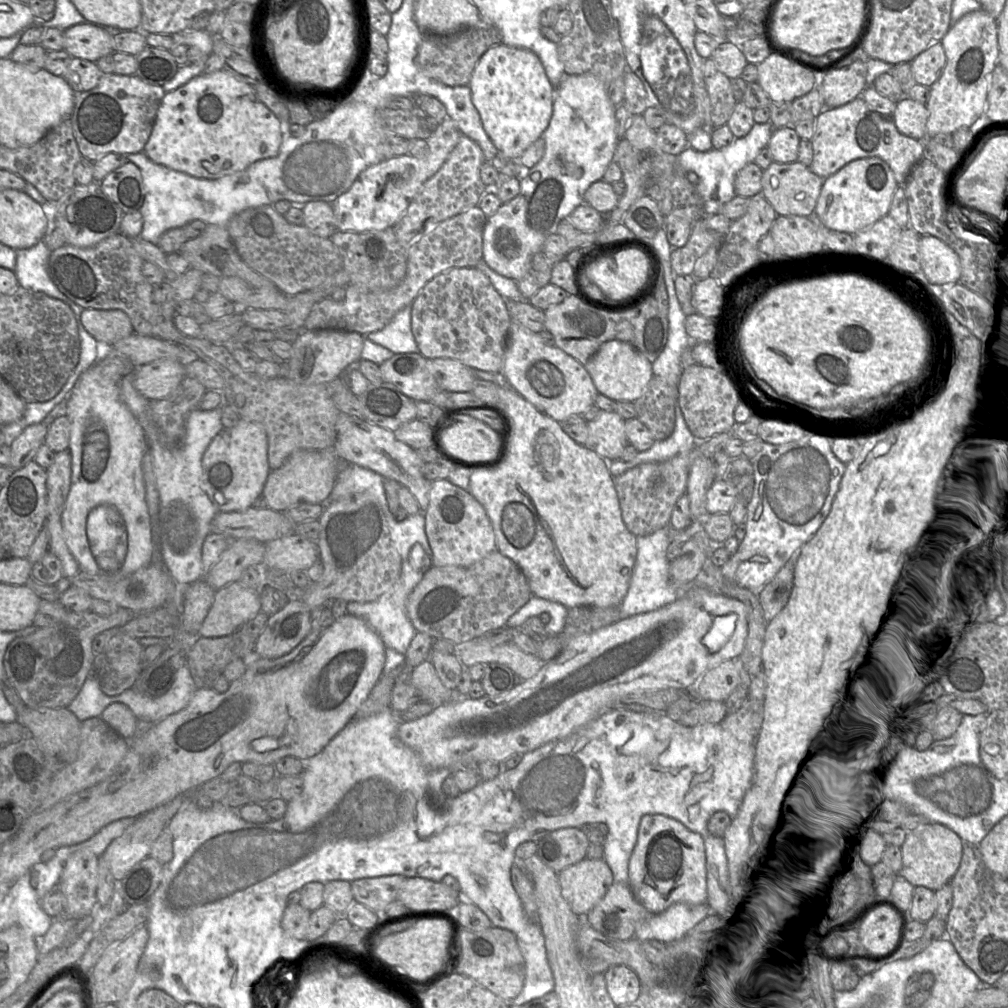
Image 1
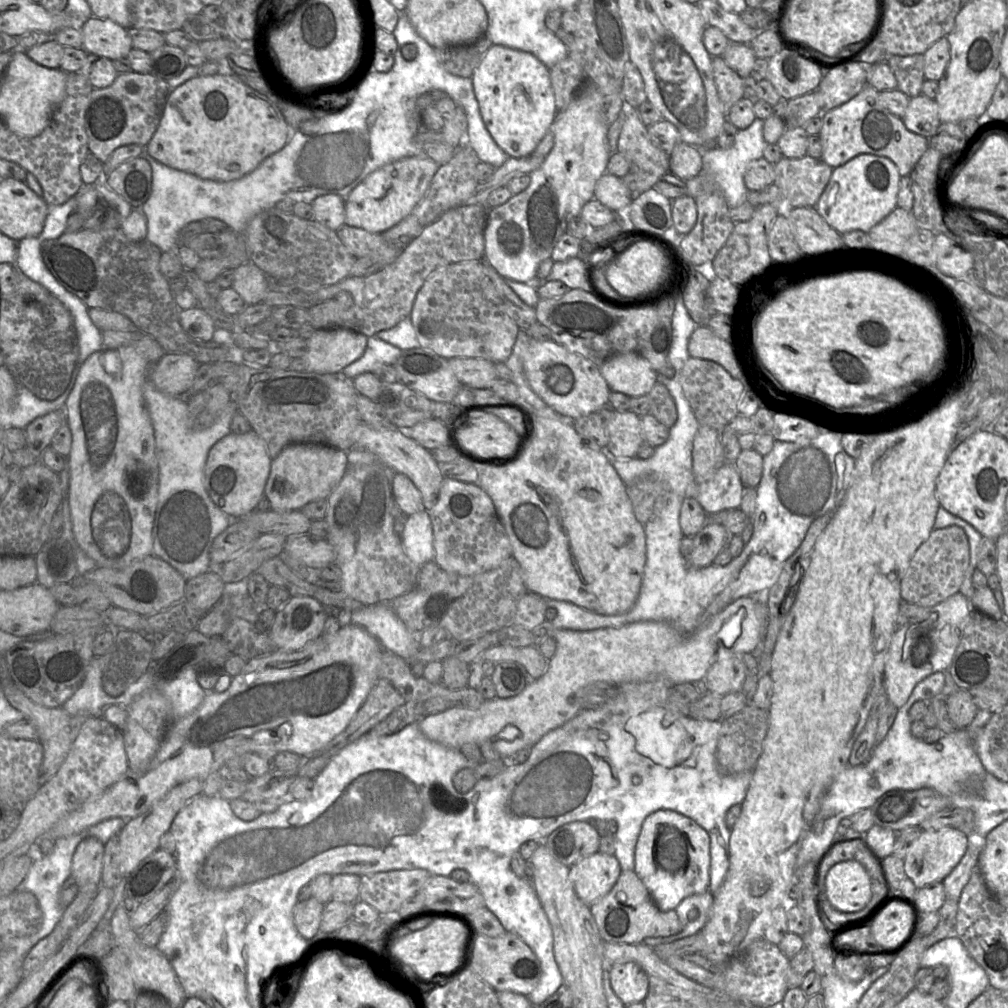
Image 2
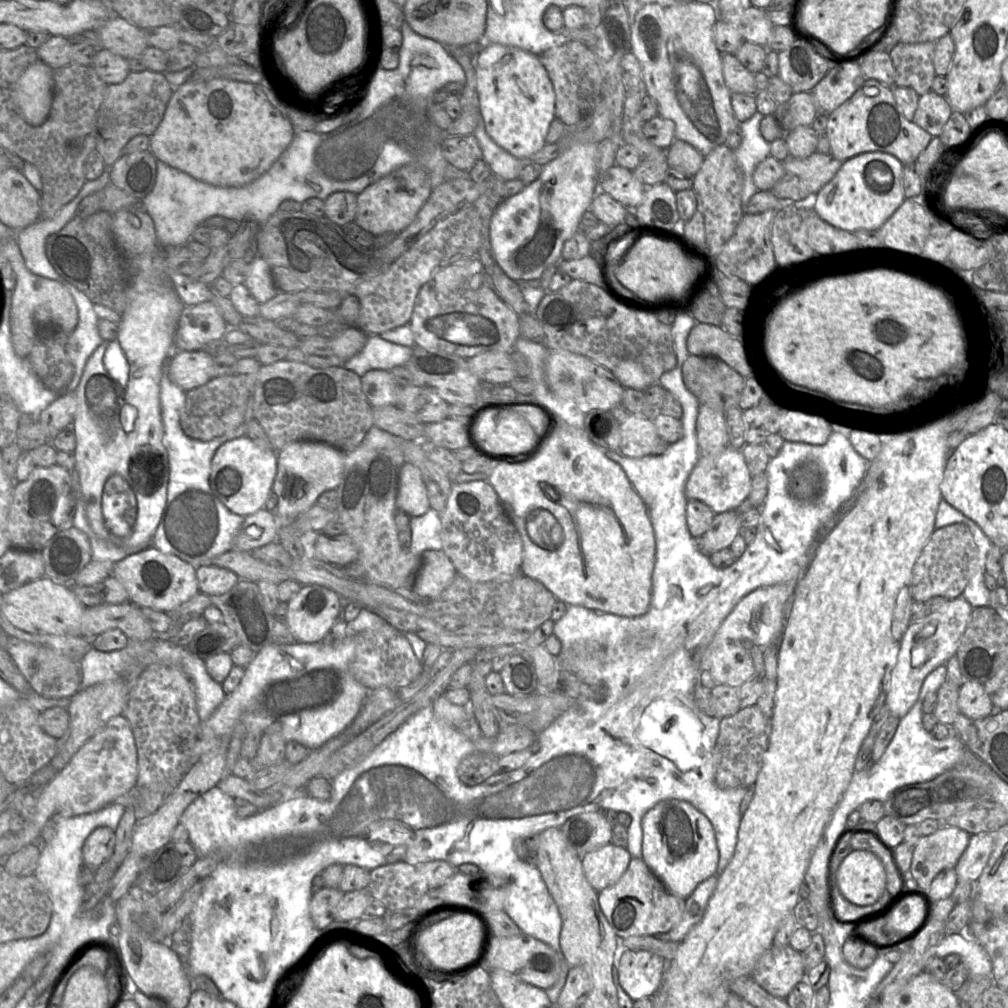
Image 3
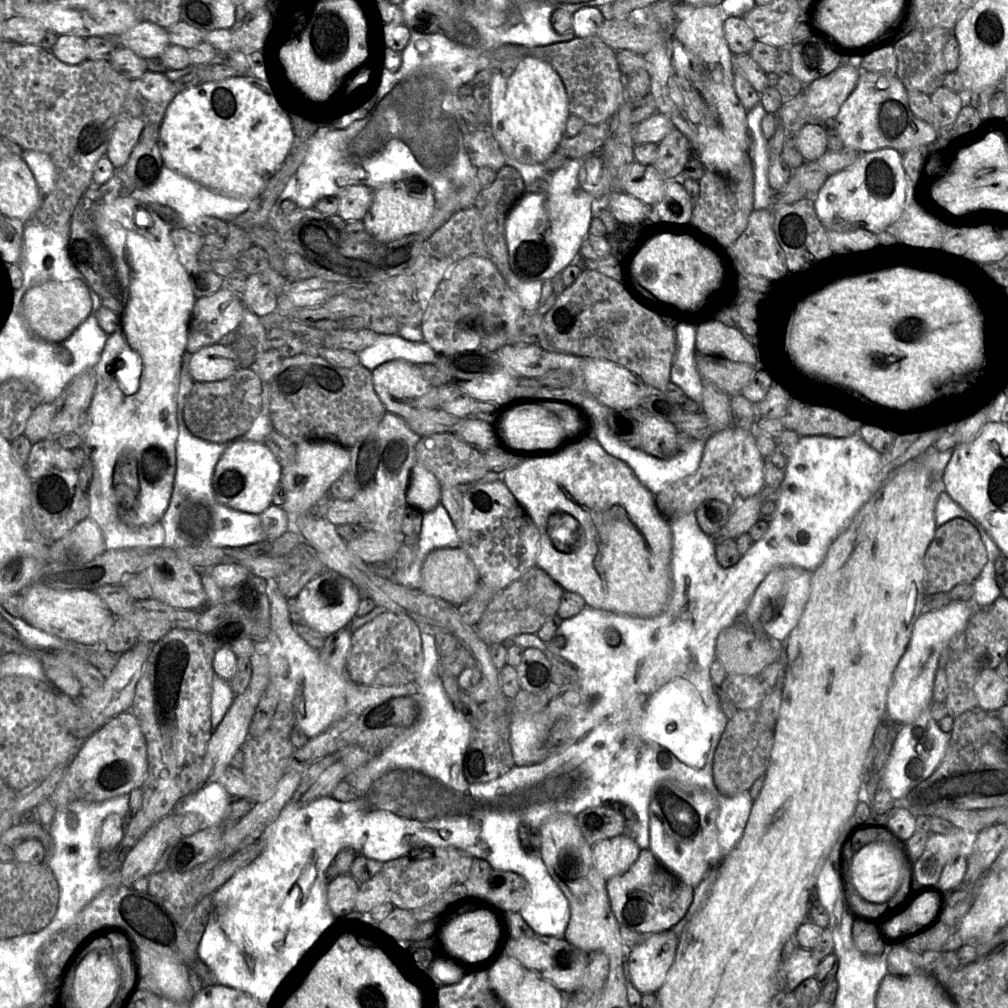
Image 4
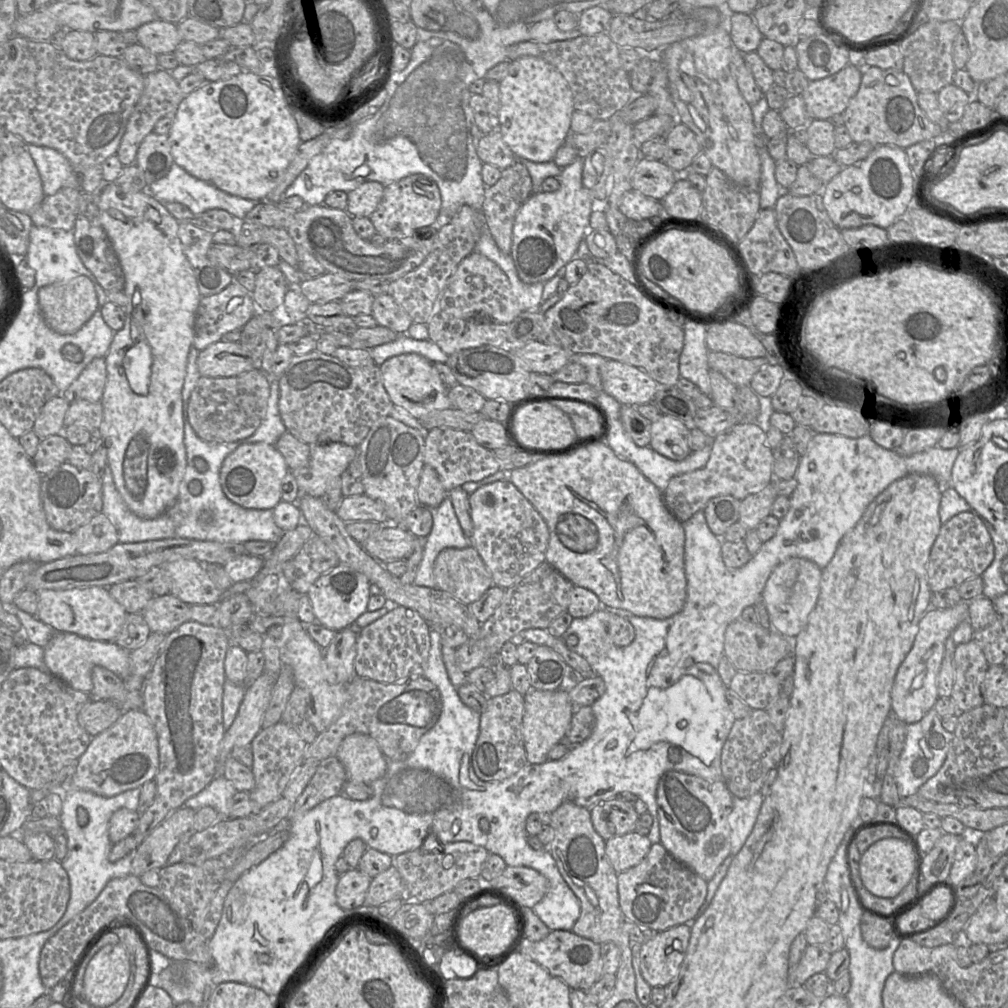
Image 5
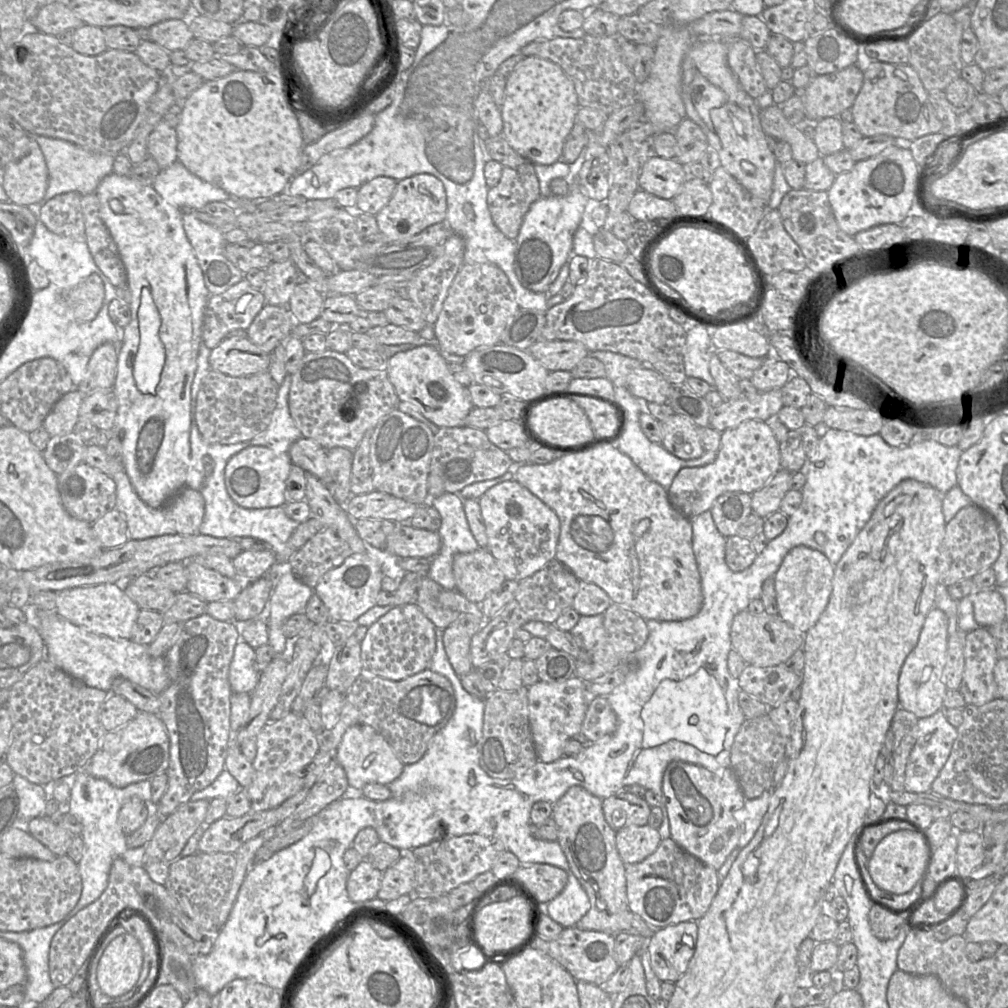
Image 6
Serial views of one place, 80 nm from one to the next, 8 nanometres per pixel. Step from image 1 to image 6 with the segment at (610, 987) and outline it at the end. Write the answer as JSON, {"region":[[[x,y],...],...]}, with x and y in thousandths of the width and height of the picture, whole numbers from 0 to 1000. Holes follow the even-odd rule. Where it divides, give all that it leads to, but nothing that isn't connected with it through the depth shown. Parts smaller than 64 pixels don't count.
{"region":[[[680,914],[652,922],[641,941],[645,957],[656,974],[672,974],[688,947],[692,930],[691,914]]]}

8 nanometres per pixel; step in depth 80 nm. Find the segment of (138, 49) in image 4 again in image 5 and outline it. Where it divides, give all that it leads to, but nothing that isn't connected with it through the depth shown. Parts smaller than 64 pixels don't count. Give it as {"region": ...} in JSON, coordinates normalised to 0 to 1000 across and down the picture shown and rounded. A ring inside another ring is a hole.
{"region":[[[162,20],[144,23],[134,31],[137,43],[154,55],[171,53],[181,42],[176,25]]]}

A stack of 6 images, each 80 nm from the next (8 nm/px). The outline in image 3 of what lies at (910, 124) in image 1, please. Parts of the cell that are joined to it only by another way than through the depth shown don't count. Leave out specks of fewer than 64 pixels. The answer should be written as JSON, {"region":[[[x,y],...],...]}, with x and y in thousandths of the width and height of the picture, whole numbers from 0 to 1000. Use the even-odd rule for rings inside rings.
{"region":[[[923,89],[913,95],[905,121],[926,136],[930,136],[933,135],[938,122],[944,112],[944,107],[938,96]]]}

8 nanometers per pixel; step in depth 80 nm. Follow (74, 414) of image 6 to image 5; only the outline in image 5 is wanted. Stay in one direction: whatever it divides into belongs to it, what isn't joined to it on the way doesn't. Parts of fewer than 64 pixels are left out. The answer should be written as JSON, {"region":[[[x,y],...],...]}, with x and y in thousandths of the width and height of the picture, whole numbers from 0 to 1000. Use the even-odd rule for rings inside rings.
{"region":[[[62,392],[51,395],[41,405],[32,427],[40,436],[61,430],[68,403],[69,400]]]}

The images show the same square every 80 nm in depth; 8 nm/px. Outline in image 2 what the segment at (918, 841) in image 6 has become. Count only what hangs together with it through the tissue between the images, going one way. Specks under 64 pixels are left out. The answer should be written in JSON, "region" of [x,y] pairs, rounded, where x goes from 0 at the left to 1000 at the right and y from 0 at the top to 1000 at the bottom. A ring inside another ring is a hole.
{"region":[[[848,853],[830,856],[820,866],[818,890],[831,905],[855,903],[864,892],[864,874],[858,861]]]}

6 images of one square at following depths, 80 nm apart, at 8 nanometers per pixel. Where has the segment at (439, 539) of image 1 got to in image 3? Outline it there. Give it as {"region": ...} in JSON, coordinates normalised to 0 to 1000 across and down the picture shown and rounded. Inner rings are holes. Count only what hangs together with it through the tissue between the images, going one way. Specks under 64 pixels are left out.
{"region":[[[476,476],[450,479],[442,503],[436,510],[438,521],[437,529],[438,546],[449,559],[454,570],[470,577],[482,577],[497,570],[517,567],[519,554],[517,532],[485,478]]]}

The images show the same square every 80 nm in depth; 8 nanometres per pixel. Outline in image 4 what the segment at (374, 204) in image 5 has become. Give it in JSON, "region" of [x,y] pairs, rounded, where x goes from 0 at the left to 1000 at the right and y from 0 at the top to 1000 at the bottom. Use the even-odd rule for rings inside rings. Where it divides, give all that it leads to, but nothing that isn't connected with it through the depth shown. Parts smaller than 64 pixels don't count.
{"region":[[[361,184],[342,186],[334,194],[334,213],[341,219],[359,218],[370,197],[371,188]]]}

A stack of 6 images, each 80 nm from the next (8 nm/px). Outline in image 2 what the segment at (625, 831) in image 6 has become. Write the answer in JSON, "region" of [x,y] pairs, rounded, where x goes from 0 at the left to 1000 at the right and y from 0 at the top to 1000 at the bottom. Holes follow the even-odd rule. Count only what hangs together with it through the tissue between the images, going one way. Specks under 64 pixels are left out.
{"region":[[[591,845],[564,861],[564,871],[572,889],[586,899],[603,887],[617,862],[609,848]]]}

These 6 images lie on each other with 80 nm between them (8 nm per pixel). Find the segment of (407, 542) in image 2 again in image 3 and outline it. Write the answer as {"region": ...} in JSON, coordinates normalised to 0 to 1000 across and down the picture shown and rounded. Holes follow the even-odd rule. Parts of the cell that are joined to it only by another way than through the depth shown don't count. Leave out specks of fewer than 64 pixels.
{"region":[[[426,505],[422,510],[409,513],[407,526],[409,530],[406,547],[418,559],[420,550],[426,546],[438,546],[438,516],[435,507]]]}

